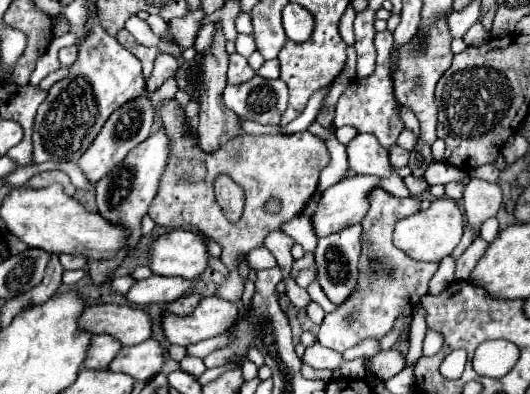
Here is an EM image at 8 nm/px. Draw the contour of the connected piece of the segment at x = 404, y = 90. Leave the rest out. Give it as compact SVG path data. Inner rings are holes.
M443 18L443 22L439 22L439 26L435 26L435 30L431 30L431 46L427 46L427 50L423 50L423 54L411 54L411 42L407 46L403 46L403 54L399 54L399 70L393 76L397 102L403 102L405 106L409 106L421 124L419 142L411 150L411 158L409 158L409 168L415 178L423 178L425 170L433 162L431 160L431 146L437 140L437 134L435 134L437 104L435 104L433 96L435 96L437 80L443 76L443 72L451 66L451 60L453 60L449 46L451 46L451 36L449 36L449 28L447 28L447 20Z

